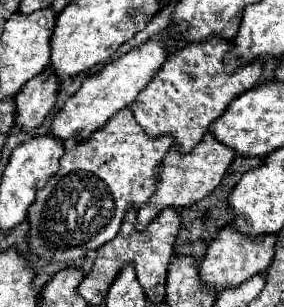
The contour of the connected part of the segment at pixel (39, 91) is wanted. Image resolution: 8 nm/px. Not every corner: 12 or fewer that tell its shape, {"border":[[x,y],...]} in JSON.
{"border":[[50,67],[16,95],[16,127],[36,131],[58,95]]}

